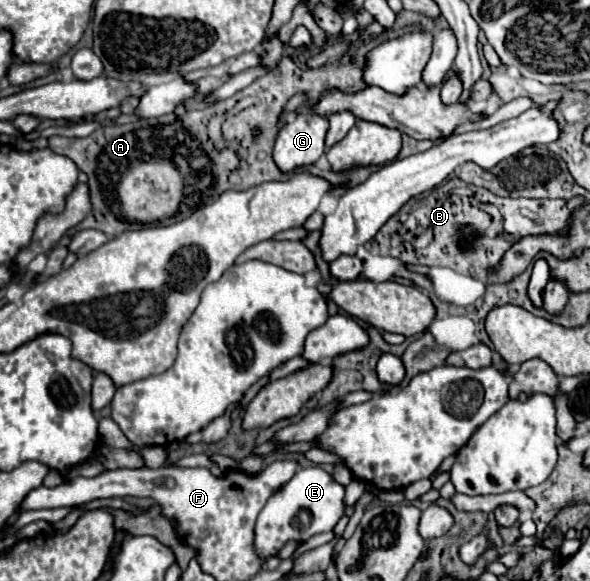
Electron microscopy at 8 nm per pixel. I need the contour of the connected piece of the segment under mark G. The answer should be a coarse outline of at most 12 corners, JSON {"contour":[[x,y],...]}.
{"contour":[[298,113],[274,145],[282,173],[324,153],[328,119]]}

